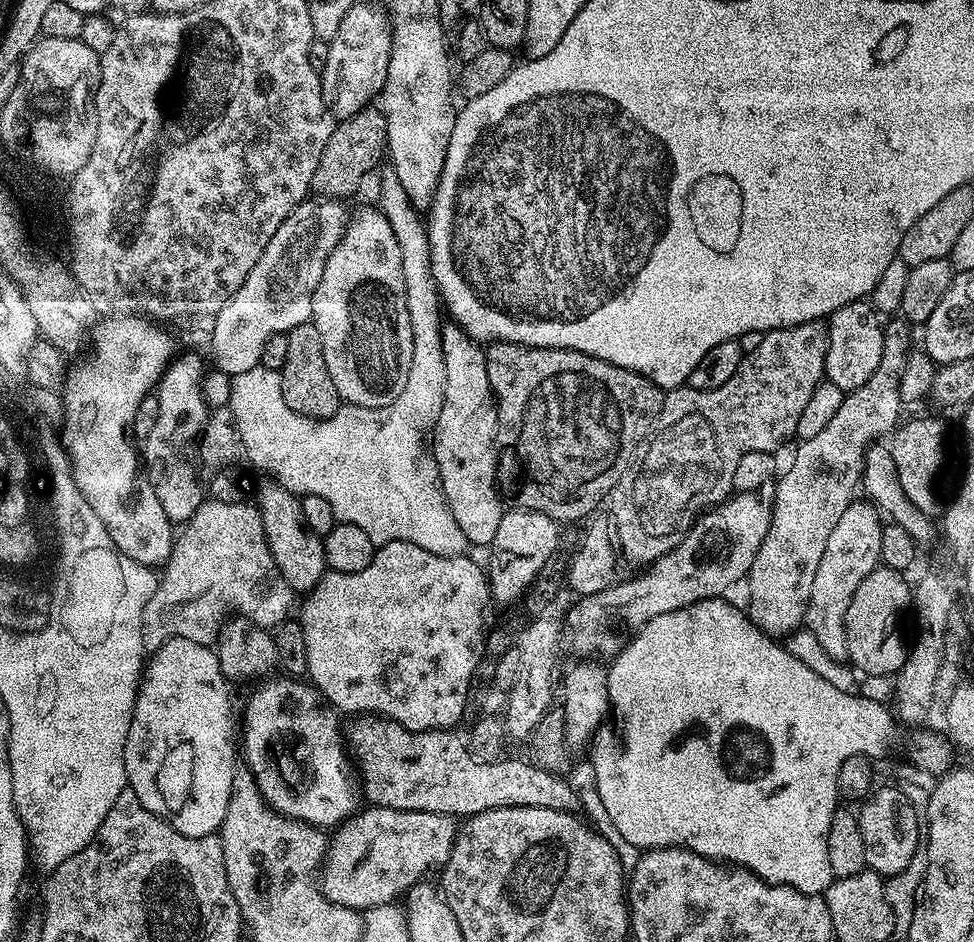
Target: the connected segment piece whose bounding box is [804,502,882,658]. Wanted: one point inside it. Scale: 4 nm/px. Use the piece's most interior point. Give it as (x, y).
(853, 552)

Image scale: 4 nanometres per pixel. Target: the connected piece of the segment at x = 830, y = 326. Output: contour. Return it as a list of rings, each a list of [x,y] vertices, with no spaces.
[[[867,299],[850,302],[827,317],[828,349],[824,363],[826,379],[834,382],[834,386],[838,386],[845,394],[858,390],[858,386],[866,386],[866,382],[870,382],[870,374],[878,370],[878,362],[882,362],[884,329],[881,313]]]

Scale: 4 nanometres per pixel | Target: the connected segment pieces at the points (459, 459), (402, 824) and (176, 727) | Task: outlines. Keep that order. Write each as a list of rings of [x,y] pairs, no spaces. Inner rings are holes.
[[[455,322],[445,323],[442,327],[442,354],[446,362],[446,398],[442,402],[442,414],[438,414],[438,422],[434,435],[430,440],[432,453],[436,455],[440,471],[440,485],[448,499],[454,518],[458,518],[458,526],[462,526],[462,534],[466,534],[469,545],[491,545],[494,534],[498,530],[498,522],[504,517],[505,509],[500,508],[501,493],[498,491],[496,478],[496,397],[492,395],[490,374],[488,373],[488,357],[485,349],[471,336],[467,336]]]
[[[379,806],[369,809],[361,820],[339,825],[326,848],[322,887],[324,896],[338,906],[363,910],[393,903],[399,892],[407,894],[431,868],[439,869],[447,862],[456,844],[458,824],[446,814]]]
[[[173,636],[165,639],[164,644],[156,653],[151,653],[146,664],[146,671],[142,676],[142,683],[138,689],[136,709],[132,713],[132,725],[128,731],[128,741],[124,743],[124,761],[126,762],[126,774],[128,775],[128,788],[154,815],[160,816],[174,830],[186,834],[190,838],[210,836],[219,833],[222,822],[226,818],[226,806],[230,802],[230,790],[234,782],[234,774],[238,771],[238,728],[232,725],[232,700],[228,697],[229,677],[220,669],[220,659],[215,651],[207,644],[199,644],[186,638]]]

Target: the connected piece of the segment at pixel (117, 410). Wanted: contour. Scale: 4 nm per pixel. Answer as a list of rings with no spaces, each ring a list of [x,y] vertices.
[[[138,318],[121,319],[111,332],[102,334],[103,348],[96,352],[92,364],[86,369],[77,366],[71,369],[71,385],[62,392],[62,443],[68,453],[74,482],[78,490],[82,490],[98,518],[102,518],[114,546],[118,546],[118,550],[134,562],[149,566],[167,565],[168,555],[172,553],[174,543],[174,525],[166,518],[162,502],[158,502],[156,487],[148,480],[148,473],[142,467],[141,453],[130,439],[129,432],[139,403],[160,383],[160,377],[177,355],[178,349],[171,334],[173,335],[171,331],[163,327],[153,326]]]

